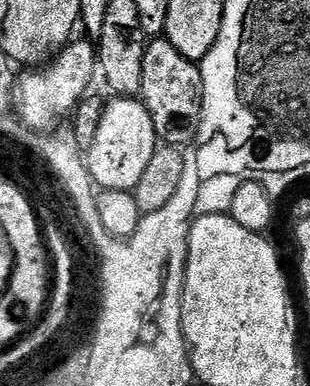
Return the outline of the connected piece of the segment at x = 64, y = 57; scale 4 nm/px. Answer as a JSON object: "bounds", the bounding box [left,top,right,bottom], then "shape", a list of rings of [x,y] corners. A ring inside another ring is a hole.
{"bounds":[18,40,98,131],"shape":[[[91,40],[65,44],[43,67],[33,68],[18,81],[18,109],[25,126],[32,130],[52,131],[63,119],[71,118],[76,104],[89,92],[88,84],[98,73],[98,49]],[[65,48],[65,49],[64,49]],[[64,49],[64,50],[63,50]],[[60,121],[60,122],[59,122]]]}

